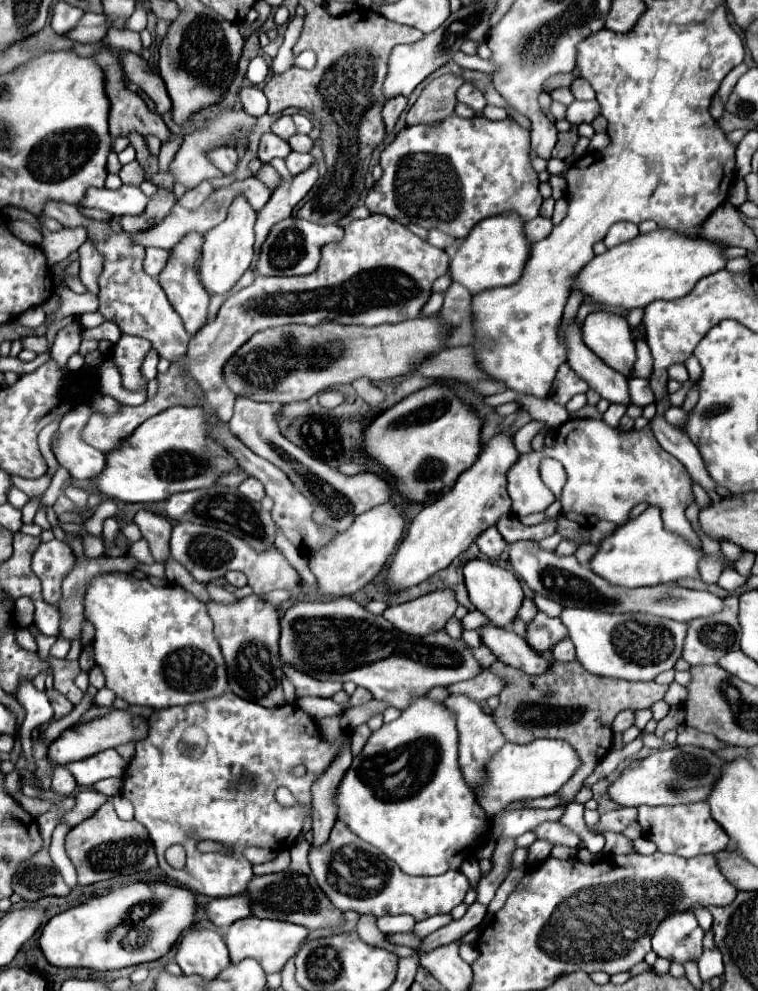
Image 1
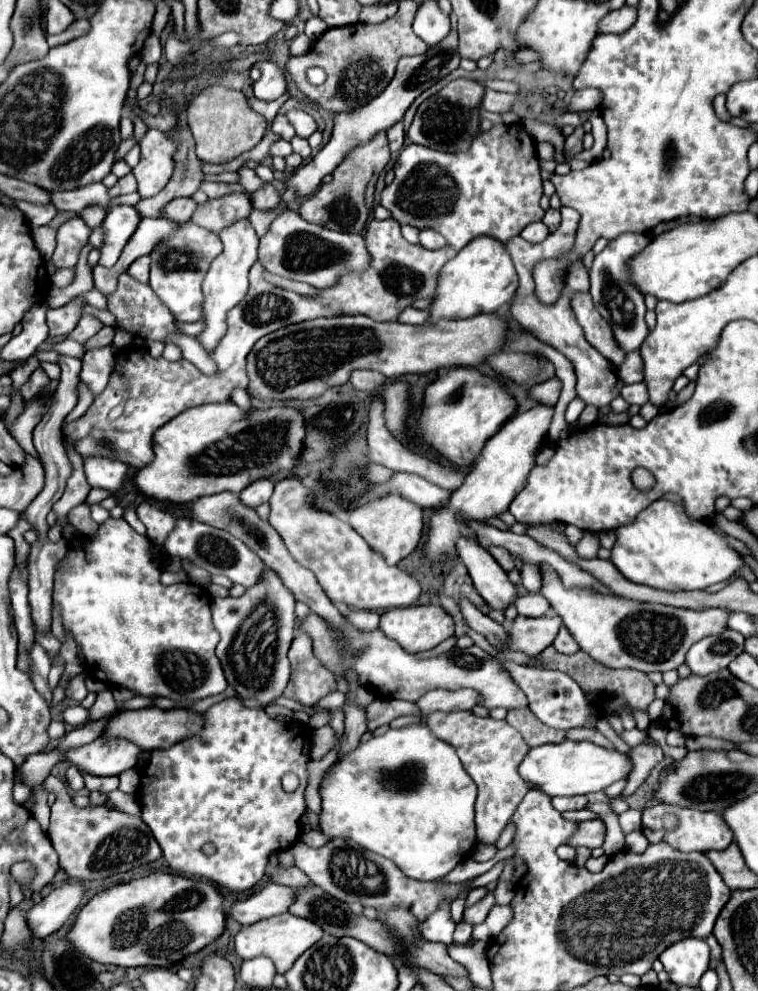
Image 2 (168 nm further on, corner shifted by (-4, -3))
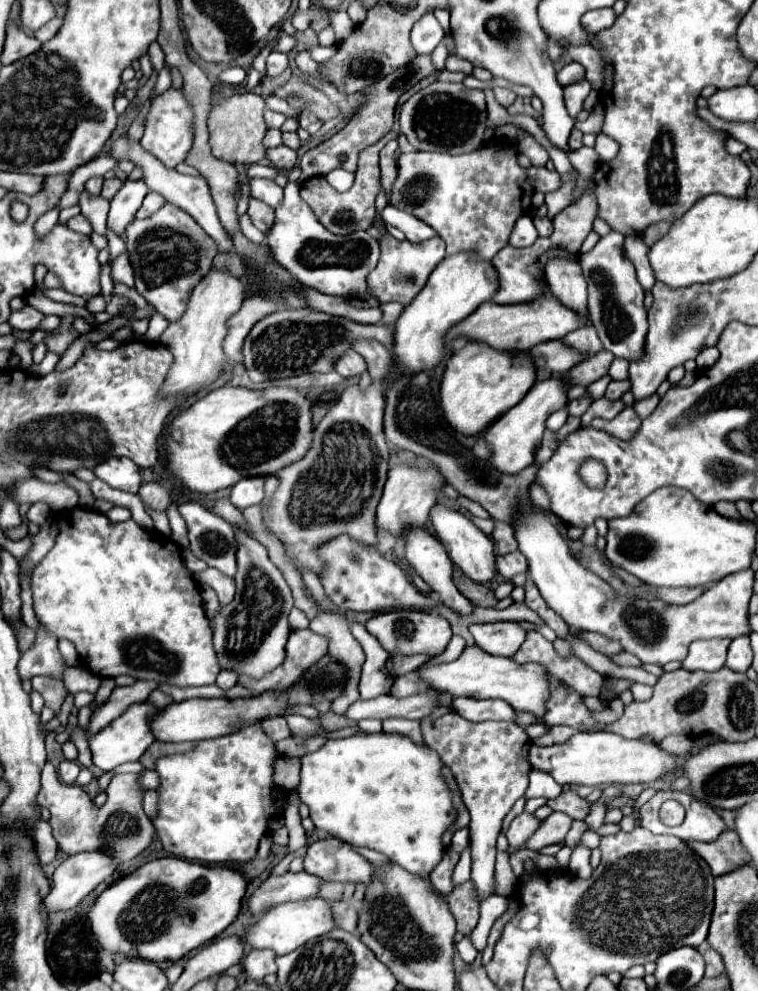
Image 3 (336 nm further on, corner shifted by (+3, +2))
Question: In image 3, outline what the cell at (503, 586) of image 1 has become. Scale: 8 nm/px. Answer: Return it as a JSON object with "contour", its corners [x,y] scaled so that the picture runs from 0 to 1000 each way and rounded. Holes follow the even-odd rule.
{"contour":[[[573,510],[567,514],[567,526],[573,530],[573,536],[578,540],[578,544],[583,546],[583,550],[588,552],[594,564],[599,570],[604,570],[623,586],[631,586],[631,588],[644,588],[654,574],[652,574],[652,548],[646,542],[641,542],[617,522],[612,522],[609,516],[604,514],[596,514],[591,510]]]}

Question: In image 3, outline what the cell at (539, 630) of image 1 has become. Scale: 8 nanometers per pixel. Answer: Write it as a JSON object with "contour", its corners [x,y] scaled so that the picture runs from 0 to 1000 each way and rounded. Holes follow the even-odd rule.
{"contour":[[[641,629],[641,631],[623,631],[620,639],[633,655],[652,661],[670,661],[675,663],[686,651],[691,649],[694,637],[683,629]]]}

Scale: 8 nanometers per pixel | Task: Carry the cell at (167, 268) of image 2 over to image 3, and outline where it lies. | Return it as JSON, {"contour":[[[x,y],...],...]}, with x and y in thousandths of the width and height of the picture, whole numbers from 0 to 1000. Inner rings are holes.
{"contour":[[[219,205],[203,217],[187,223],[174,223],[166,229],[166,253],[179,277],[179,294],[222,324],[243,318],[243,308],[264,280],[269,280],[285,255],[285,245],[269,231],[240,211]]]}

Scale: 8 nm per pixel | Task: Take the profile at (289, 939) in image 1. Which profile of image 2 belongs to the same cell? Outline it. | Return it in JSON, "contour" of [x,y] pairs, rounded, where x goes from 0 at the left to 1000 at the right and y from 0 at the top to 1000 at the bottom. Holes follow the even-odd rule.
{"contour":[[[371,922],[360,924],[344,930],[336,930],[331,934],[321,934],[310,945],[310,961],[313,963],[342,963],[360,969],[365,983],[376,983],[379,977],[387,975],[387,971],[408,959],[421,947],[426,945],[426,938],[416,934],[416,930],[405,930],[402,926],[389,926],[387,922]]]}

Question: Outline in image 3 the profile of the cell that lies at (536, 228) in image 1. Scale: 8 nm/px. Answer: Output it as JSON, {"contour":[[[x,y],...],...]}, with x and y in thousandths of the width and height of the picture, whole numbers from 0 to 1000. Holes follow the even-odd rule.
{"contour":[[[689,217],[678,227],[678,233],[673,237],[673,247],[675,249],[697,249],[707,241],[710,241],[710,233],[707,233],[707,229],[702,225],[702,219],[699,217]]]}

